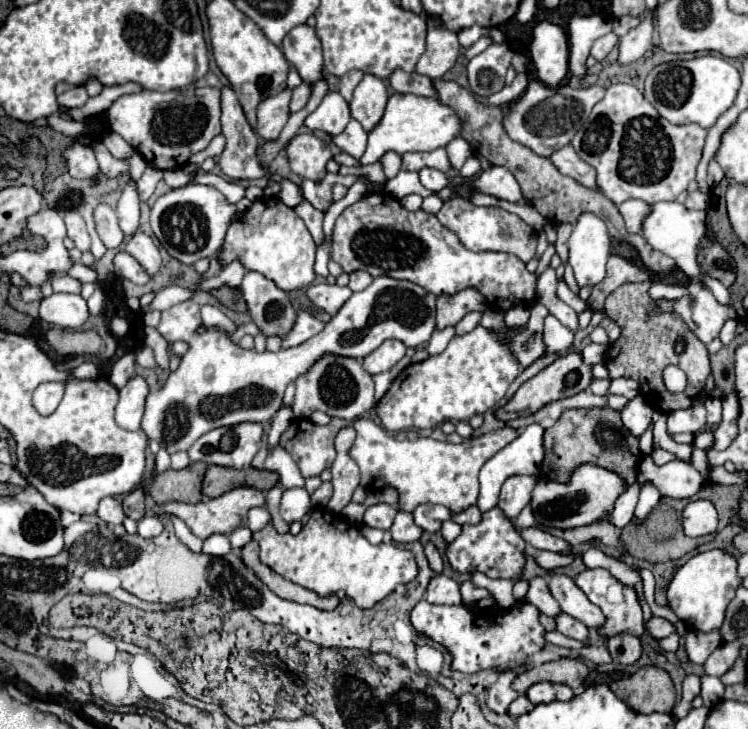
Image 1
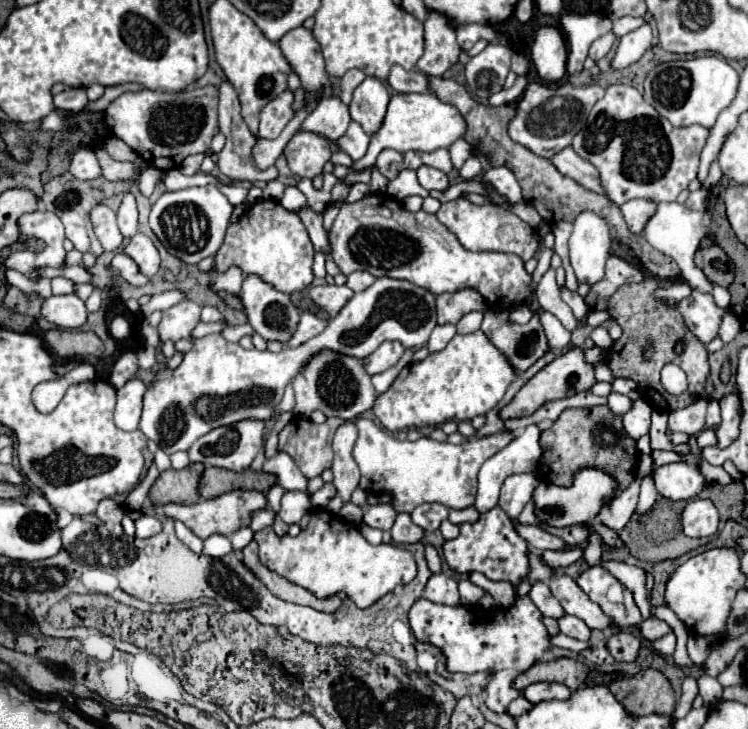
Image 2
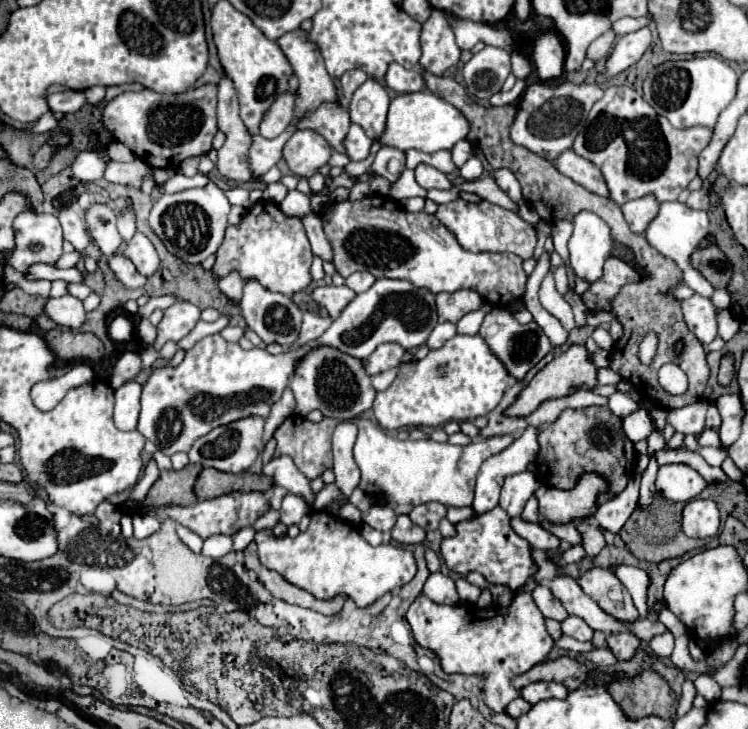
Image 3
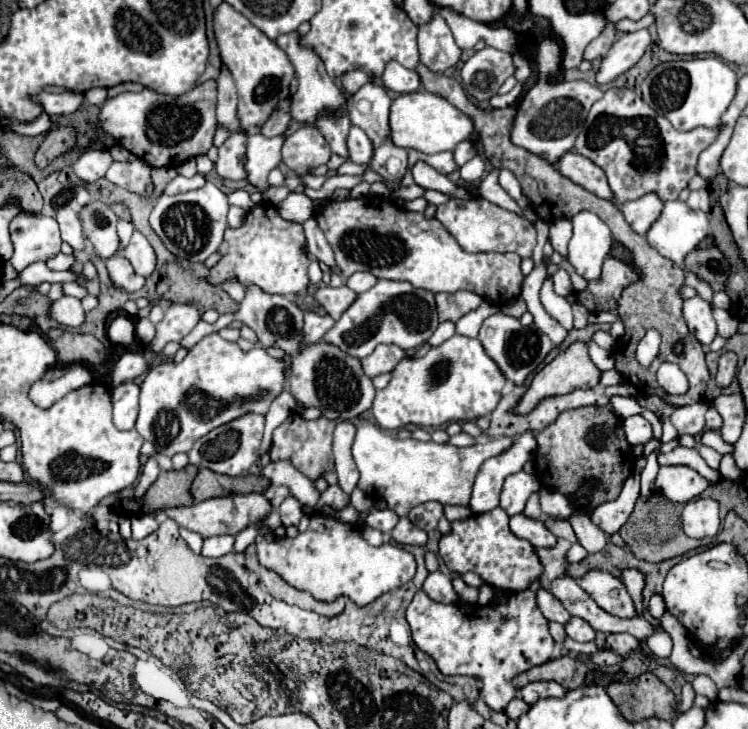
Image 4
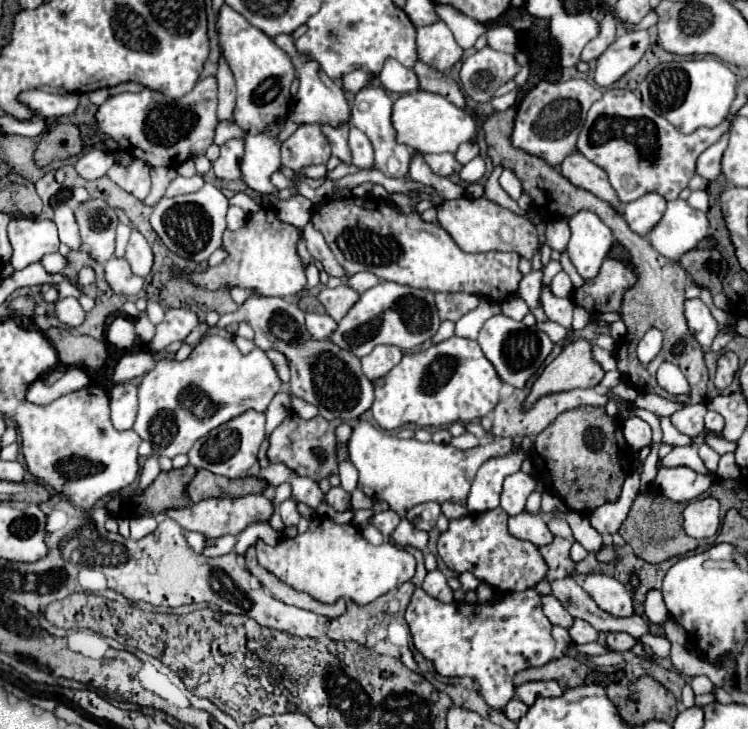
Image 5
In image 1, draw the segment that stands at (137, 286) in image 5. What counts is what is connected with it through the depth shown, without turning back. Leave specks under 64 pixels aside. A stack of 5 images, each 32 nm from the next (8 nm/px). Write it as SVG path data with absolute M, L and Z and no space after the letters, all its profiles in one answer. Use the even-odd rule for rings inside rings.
M118 252L114 258L114 266L124 278L132 280L134 284L148 284L150 280L148 272L144 272L144 268L140 268L140 264L136 264L136 258L128 256L128 252Z

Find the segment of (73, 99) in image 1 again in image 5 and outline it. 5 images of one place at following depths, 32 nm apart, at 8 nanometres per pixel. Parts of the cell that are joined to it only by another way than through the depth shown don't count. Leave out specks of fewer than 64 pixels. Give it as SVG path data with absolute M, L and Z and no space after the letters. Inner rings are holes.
M42 90L22 92L20 100L28 104L36 112L36 116L44 116L44 118L58 118L64 114L72 114L80 104L78 94L68 94L68 92L48 94Z

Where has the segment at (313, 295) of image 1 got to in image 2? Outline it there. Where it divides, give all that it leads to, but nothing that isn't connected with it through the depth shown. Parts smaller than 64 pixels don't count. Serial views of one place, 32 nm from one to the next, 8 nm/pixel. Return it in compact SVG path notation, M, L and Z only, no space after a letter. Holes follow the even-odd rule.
M322 284L322 286L310 286L308 296L318 304L322 310L326 310L332 318L340 312L340 308L352 298L352 290L348 286L336 286L336 284Z

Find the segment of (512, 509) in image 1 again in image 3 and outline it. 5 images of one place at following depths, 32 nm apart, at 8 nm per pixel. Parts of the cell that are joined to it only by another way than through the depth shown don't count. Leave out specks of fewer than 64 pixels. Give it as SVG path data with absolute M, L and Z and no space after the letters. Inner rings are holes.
M520 472L520 474L508 476L500 494L500 508L504 508L510 518L520 516L524 504L536 492L538 486L540 482L532 472Z

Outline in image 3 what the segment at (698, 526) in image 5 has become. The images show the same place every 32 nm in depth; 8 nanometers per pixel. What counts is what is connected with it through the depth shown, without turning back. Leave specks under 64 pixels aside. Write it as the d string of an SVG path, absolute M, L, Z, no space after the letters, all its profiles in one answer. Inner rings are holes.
M695 498L684 506L682 516L684 534L690 538L716 536L720 528L720 514L711 499Z

